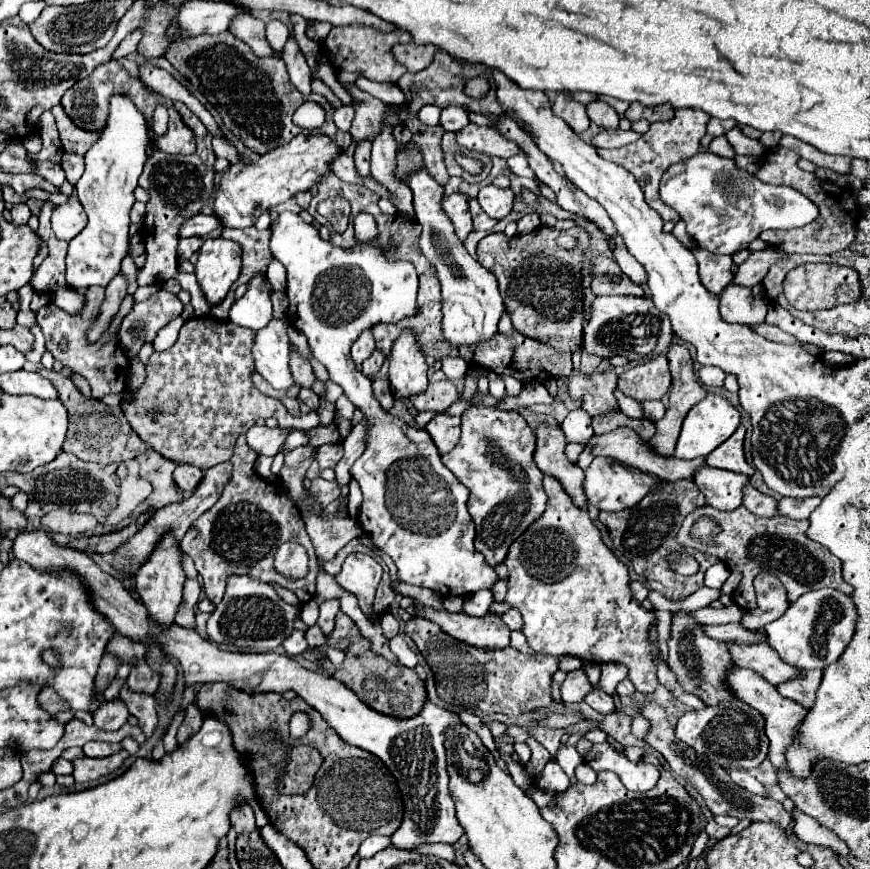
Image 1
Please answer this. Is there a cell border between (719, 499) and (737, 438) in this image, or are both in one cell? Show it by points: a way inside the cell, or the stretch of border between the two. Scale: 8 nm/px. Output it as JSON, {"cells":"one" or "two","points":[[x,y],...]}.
{"cells":"two","points":[[705,464],[708,467],[718,468],[726,471],[733,471],[737,474],[747,475],[749,478]]}

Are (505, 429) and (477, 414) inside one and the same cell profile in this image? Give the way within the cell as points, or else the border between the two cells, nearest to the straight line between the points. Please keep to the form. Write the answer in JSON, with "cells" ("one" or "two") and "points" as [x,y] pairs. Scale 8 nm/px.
{"cells":"one","points":[[496,432]]}

